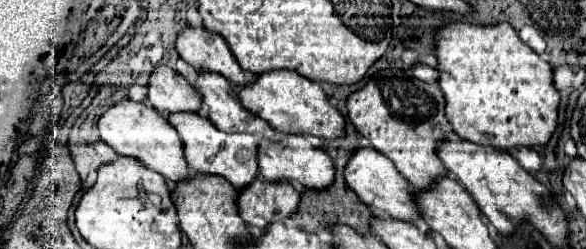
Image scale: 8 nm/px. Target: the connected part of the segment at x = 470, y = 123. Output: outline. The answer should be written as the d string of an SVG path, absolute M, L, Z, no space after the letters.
M449 20L435 30L435 52L439 78L437 86L445 98L445 116L449 118L453 132L465 140L477 144L489 144L499 150L509 150L517 146L539 148L543 146L557 124L557 104L559 94L553 88L553 74L549 62L541 60L527 44L521 42L515 28L507 22L493 26L467 24Z

